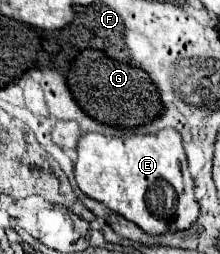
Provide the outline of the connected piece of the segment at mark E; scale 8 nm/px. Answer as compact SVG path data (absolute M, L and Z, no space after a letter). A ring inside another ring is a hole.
M174 128L130 136L126 140L88 132L78 138L76 152L74 178L78 188L88 198L132 220L144 232L162 234L168 230L182 230L196 222L198 202L194 200L194 182L188 172L182 136Z

